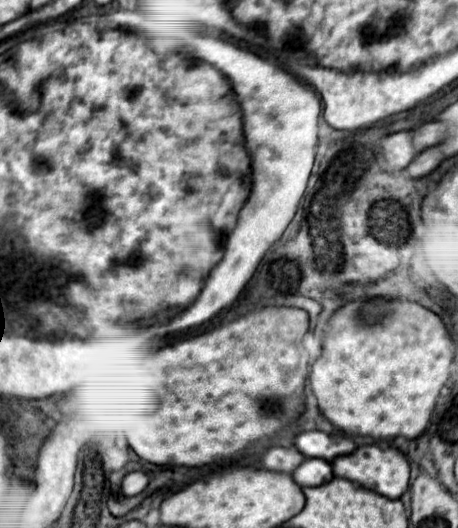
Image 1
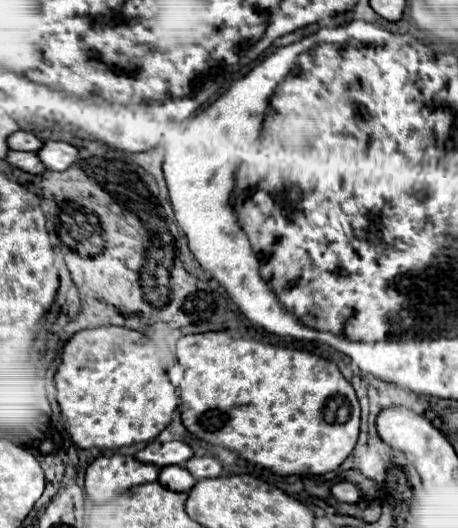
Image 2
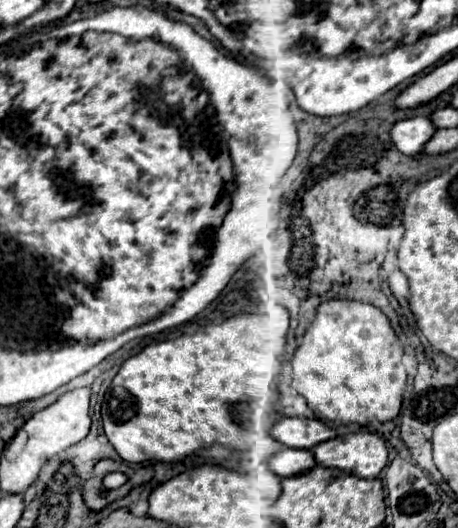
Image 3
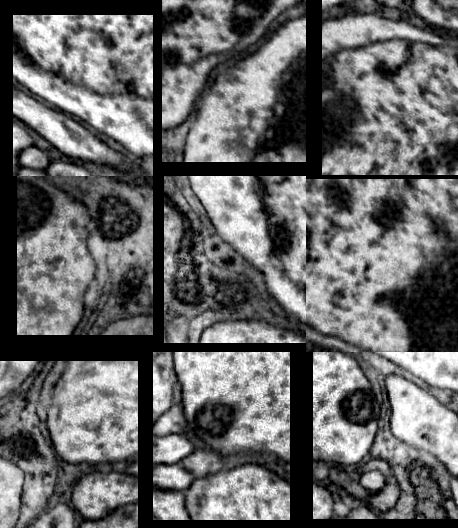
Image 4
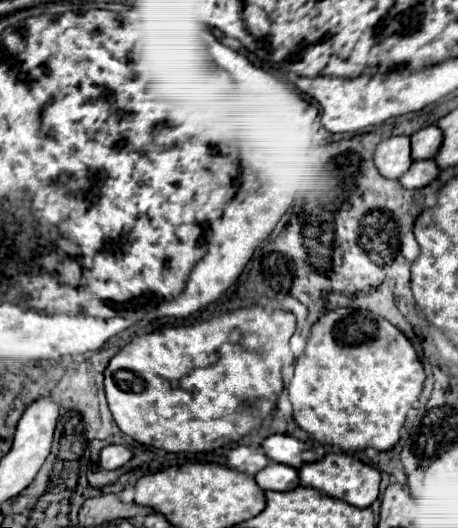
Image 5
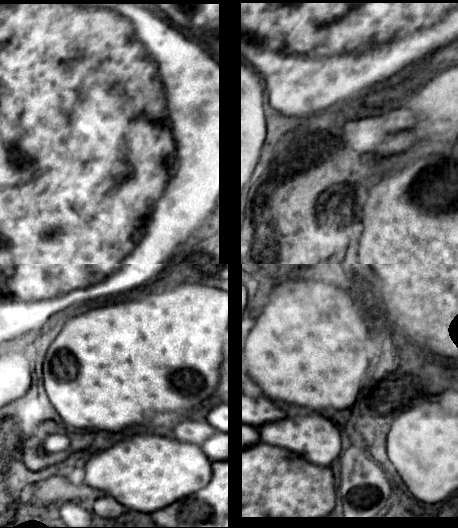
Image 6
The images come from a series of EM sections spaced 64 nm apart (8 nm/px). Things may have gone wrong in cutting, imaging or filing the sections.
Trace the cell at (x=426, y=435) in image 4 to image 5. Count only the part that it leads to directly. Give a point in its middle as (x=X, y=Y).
(x=34, y=441)

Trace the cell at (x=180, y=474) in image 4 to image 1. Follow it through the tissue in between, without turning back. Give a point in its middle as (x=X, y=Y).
(x=312, y=472)

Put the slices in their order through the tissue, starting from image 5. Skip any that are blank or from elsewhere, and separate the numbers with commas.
5, 1, 2, 6, 3, 4

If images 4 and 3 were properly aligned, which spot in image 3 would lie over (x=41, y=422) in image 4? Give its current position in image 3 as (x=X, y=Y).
(x=412, y=381)

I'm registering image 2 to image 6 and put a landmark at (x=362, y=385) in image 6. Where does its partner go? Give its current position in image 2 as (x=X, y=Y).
(x=66, y=424)

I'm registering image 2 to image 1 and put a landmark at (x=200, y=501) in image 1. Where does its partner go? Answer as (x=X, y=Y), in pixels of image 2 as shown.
(x=275, y=512)

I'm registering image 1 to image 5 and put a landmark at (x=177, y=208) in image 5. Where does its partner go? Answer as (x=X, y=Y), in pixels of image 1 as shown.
(x=193, y=214)

